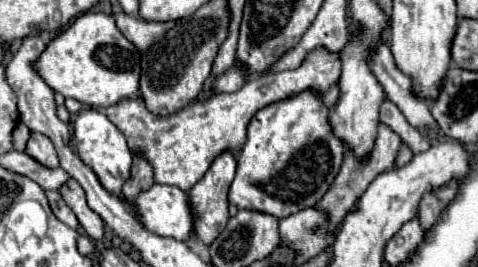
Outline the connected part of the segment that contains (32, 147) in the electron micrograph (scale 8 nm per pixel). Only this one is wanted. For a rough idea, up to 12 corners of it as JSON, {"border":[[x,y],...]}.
{"border":[[32,134],[26,150],[42,166],[58,168],[52,142]]}

